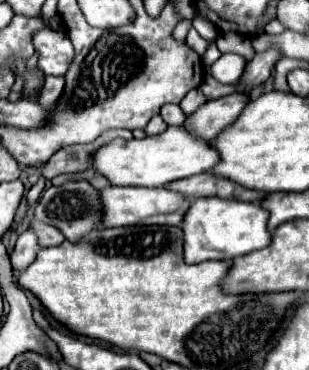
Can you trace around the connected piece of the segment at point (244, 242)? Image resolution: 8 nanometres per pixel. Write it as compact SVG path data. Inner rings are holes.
M198 198L190 204L184 216L184 262L198 264L206 260L232 260L236 256L250 254L270 244L270 232L266 230L268 212L252 202L224 200L224 198Z

